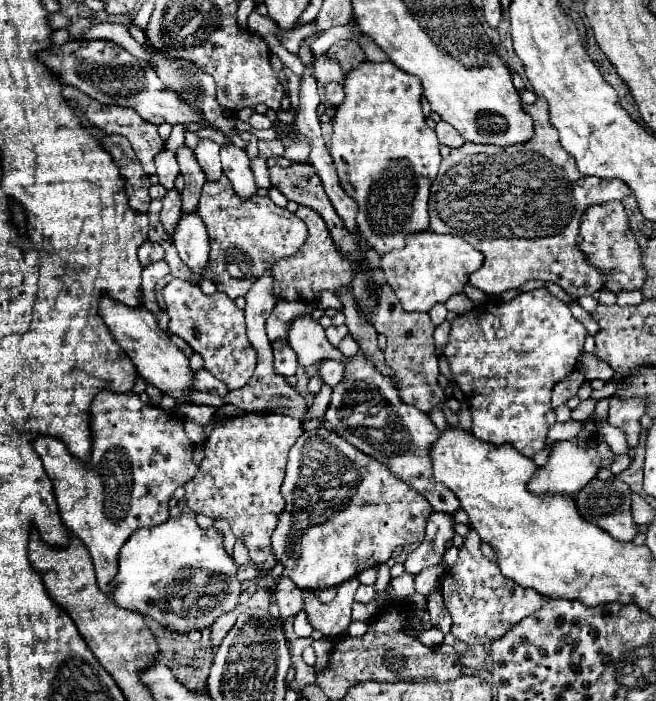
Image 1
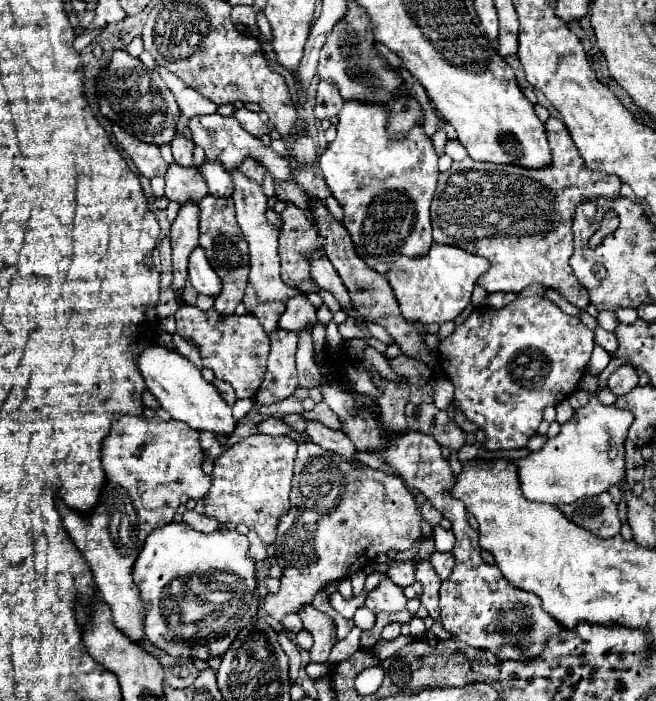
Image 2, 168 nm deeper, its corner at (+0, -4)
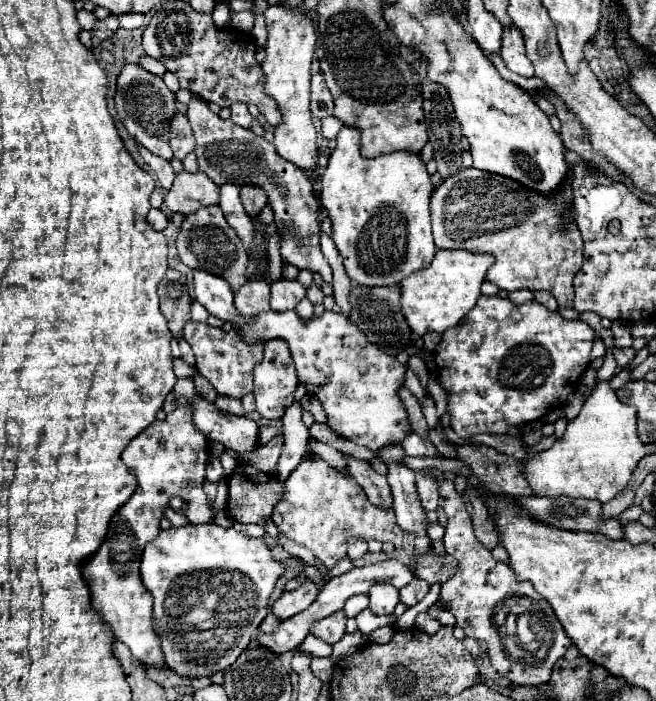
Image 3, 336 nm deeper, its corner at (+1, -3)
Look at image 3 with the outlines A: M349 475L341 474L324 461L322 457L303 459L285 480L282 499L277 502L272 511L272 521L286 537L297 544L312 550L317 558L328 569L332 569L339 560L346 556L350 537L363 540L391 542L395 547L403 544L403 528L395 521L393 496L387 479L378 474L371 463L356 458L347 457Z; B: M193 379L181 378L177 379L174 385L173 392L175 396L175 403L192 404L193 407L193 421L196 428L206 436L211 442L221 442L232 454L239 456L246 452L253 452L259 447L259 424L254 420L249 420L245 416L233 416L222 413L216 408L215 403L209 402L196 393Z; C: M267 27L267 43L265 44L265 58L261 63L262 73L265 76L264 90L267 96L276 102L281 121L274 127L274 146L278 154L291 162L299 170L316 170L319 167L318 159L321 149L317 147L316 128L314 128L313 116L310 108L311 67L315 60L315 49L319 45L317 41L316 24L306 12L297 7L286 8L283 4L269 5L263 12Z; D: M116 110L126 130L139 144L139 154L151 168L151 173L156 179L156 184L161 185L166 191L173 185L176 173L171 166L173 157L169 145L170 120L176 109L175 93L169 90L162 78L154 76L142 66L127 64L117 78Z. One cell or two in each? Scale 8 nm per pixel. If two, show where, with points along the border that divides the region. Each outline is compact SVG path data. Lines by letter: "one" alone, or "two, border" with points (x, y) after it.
A: two, border (349, 474), (374, 505), (381, 506), (384, 509), (392, 509)
B: one
C: one
D: two, border (139, 145), (143, 145), (154, 154), (170, 161)

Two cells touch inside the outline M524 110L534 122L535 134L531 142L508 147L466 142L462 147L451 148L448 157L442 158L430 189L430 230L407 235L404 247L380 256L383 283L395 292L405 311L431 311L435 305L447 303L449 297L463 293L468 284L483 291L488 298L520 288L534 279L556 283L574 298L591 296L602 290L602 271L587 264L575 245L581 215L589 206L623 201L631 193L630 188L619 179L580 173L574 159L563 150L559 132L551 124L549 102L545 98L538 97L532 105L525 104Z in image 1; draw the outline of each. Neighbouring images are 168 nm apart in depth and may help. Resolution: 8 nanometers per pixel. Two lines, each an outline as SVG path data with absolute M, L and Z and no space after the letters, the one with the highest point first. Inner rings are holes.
M538 97L532 105L525 104L524 110L534 122L535 134L531 142L508 147L466 142L462 147L451 148L448 157L442 158L428 199L430 231L461 237L483 253L483 266L471 273L469 284L483 291L488 298L520 288L523 283L534 279L556 283L574 298L591 296L602 290L604 275L587 264L586 258L576 248L581 215L589 206L623 201L631 193L630 188L619 179L580 173L574 159L563 150L559 132L551 124L549 102L545 98Z
M420 231L405 238L404 247L380 256L383 283L395 292L405 311L426 313L449 297L463 293L471 273L483 266L483 253L474 249L465 239L451 234Z

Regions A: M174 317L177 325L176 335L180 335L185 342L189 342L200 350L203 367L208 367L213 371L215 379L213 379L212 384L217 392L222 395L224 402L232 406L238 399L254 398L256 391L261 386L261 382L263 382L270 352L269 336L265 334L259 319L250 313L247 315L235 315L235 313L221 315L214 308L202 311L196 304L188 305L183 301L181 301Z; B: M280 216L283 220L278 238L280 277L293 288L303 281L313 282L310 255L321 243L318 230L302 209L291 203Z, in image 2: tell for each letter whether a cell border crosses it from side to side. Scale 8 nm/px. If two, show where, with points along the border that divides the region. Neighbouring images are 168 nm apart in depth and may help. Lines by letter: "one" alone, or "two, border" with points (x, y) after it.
A: two, border (215, 378), (228, 382), (232, 386), (237, 399)
B: one

